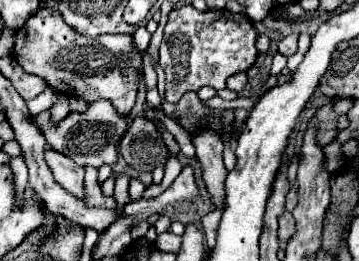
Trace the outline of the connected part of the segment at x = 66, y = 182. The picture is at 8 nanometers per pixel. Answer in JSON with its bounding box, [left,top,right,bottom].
[45,149,83,199]

